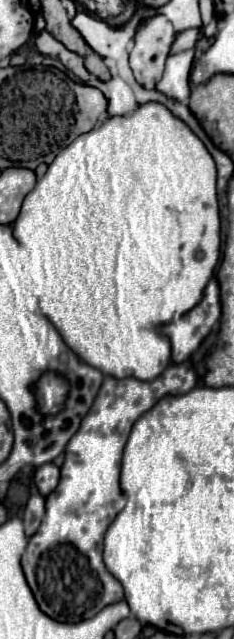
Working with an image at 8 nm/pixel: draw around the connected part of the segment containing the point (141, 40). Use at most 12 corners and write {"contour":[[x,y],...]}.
{"contour":[[164,16],[138,26],[130,68],[146,90],[160,80],[176,32]]}

